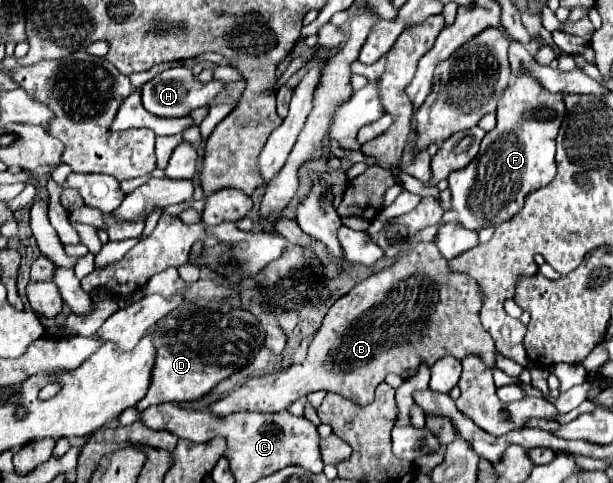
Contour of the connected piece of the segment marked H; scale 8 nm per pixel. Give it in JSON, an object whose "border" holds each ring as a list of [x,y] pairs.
{"border":[[[184,67],[166,69],[164,73],[156,75],[142,87],[142,105],[146,107],[148,113],[152,113],[156,117],[186,117],[186,115],[190,115],[192,109],[212,103],[214,97],[222,91],[222,87],[224,87],[222,81],[210,81],[206,85],[202,85],[198,81],[198,89],[196,89],[196,77],[192,75],[192,71],[188,71]]]}

